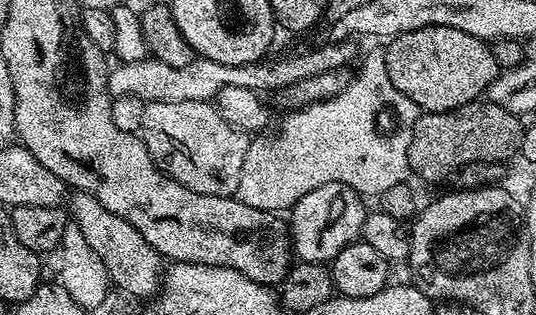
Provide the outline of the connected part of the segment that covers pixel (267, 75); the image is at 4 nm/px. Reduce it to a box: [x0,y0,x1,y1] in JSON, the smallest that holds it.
[109,41,353,104]

